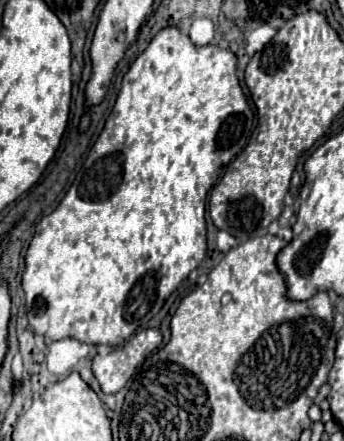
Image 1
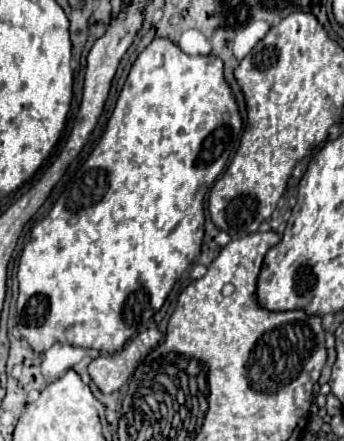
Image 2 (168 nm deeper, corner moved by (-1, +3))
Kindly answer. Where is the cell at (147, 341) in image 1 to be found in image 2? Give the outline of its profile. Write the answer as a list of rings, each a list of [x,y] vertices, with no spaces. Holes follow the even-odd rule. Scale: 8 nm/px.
[[[149,328],[140,333],[138,336],[126,344],[120,352],[116,354],[102,354],[96,360],[90,362],[88,372],[92,382],[100,388],[102,394],[112,394],[122,388],[122,384],[134,374],[138,360],[148,354],[150,348],[158,345],[160,332],[157,328]]]

